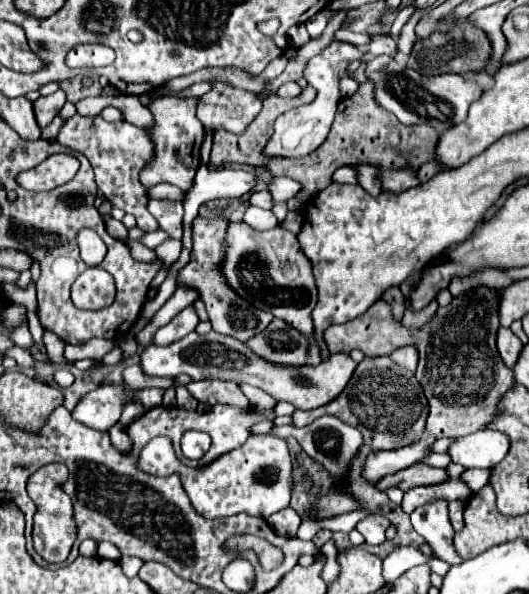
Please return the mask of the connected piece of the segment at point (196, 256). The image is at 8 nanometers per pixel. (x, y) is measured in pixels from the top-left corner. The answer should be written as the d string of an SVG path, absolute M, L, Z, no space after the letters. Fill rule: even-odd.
M214 209L214 213L216 213L214 217L204 217L204 215L194 217L194 221L192 221L192 253L190 253L190 261L178 273L176 283L178 285L188 285L188 287L198 291L198 297L204 301L206 311L210 315L212 329L216 333L234 337L238 341L252 339L254 335L258 335L258 331L264 331L266 325L274 317L270 313L262 313L254 305L248 305L248 301L242 299L242 295L238 295L226 283L224 275L220 273L220 263L224 261L224 251L226 251L226 231L228 231L230 219L226 215L222 215L220 211L216 211L216 209Z

